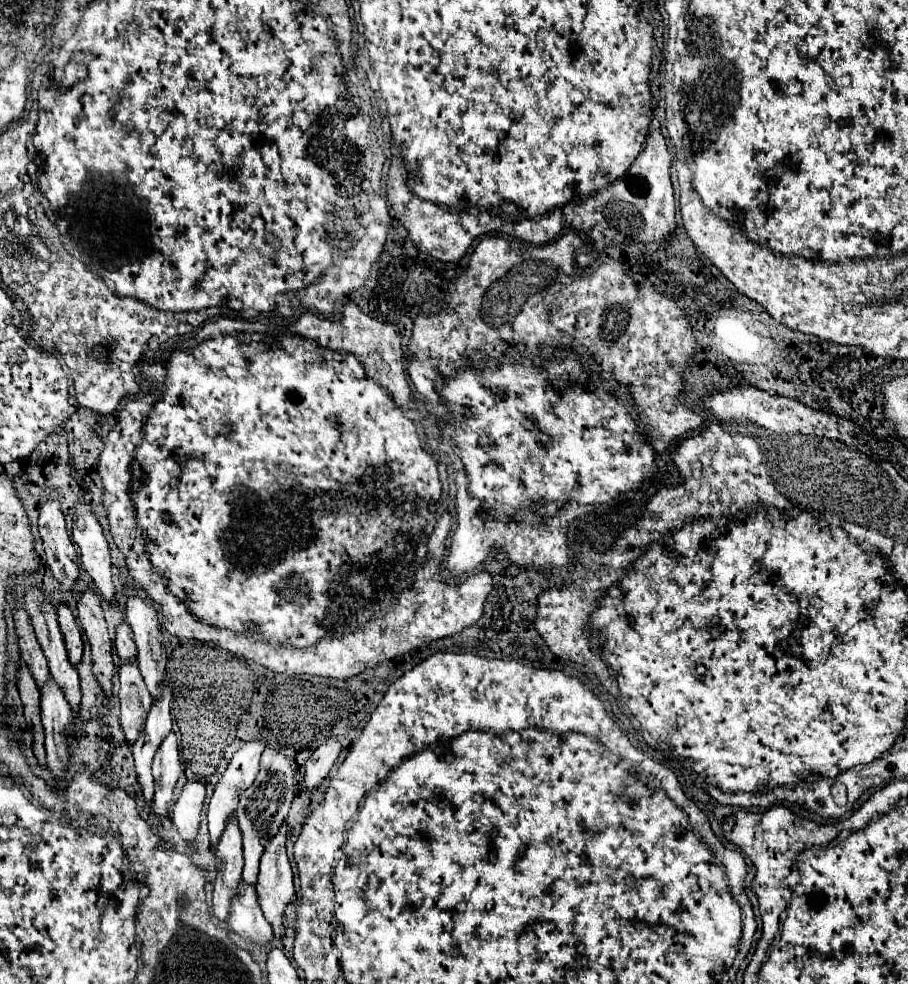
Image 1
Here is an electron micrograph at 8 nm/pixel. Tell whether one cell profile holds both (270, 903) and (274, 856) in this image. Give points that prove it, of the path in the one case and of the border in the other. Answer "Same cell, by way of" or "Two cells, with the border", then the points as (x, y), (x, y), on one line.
Same cell, by way of (270, 891)

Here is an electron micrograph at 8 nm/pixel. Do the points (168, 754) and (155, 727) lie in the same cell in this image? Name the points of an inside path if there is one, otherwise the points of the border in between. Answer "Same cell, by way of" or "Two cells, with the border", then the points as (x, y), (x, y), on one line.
Two cells, with the border (151, 807), (155, 794), (155, 782), (152, 774), (153, 759), (158, 753), (162, 742), (174, 730)

